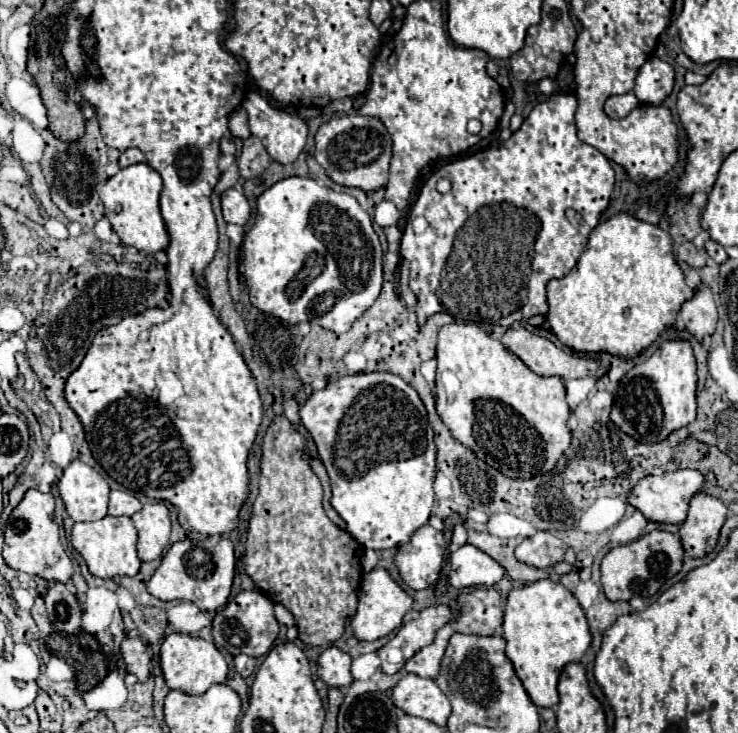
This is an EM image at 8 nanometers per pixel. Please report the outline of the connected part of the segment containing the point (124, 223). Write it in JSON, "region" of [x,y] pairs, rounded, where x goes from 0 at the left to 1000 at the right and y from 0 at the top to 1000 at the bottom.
{"region":[[[198,221],[165,229],[157,240],[146,243],[146,248],[136,259],[136,273],[144,286],[144,297],[149,300],[152,311],[160,317],[165,333],[182,336],[184,341],[211,347],[214,341],[228,338],[228,314],[217,292],[214,267],[220,259],[217,237]]]}

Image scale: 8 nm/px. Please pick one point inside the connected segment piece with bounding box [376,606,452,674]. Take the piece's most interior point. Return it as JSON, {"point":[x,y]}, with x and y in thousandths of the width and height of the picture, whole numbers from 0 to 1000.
{"point":[560,868]}

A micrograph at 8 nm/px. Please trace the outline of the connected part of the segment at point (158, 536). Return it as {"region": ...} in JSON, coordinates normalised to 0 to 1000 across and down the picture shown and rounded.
{"region":[[[201,685],[179,704],[187,723],[187,759],[192,767],[218,761],[232,731],[232,707],[220,685]]]}

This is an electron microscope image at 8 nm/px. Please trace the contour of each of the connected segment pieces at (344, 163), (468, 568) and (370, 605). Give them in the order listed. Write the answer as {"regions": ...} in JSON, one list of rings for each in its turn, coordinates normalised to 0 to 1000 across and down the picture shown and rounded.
{"regions":[[[[474,156],[453,161],[428,180],[428,221],[461,254],[480,254],[493,262],[512,259],[526,246],[526,226],[531,216],[531,191],[512,161]]],[[[640,742],[621,748],[607,764],[607,794],[615,802],[669,799],[683,783],[686,778],[667,759]]],[[[507,775],[501,780],[493,783],[491,799],[488,799],[488,819],[485,819],[485,832],[474,849],[480,868],[485,873],[512,873],[523,865],[528,865],[534,857],[539,857],[545,851],[545,843],[550,835],[558,832],[558,813],[553,813],[539,797],[537,791],[526,783],[526,778],[520,775]]]]}

